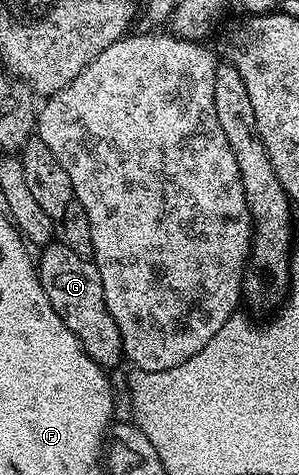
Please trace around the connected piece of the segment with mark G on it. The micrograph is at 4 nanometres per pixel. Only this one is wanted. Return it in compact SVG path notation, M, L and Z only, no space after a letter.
M52 242L42 249L37 256L39 281L53 306L53 310L73 330L73 334L81 342L85 354L93 358L102 368L111 370L118 360L124 359L121 334L117 330L117 322L109 314L105 306L105 294L101 286L99 268L88 257L73 254L69 246L61 242Z

